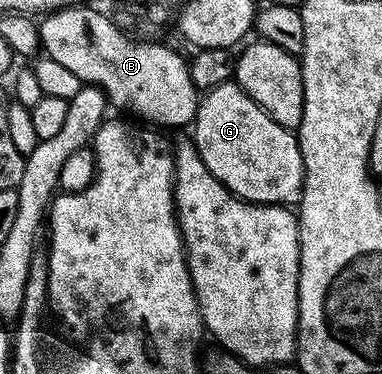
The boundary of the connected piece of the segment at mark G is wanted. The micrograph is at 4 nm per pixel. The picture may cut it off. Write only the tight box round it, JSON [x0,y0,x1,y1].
[192,82,304,206]

